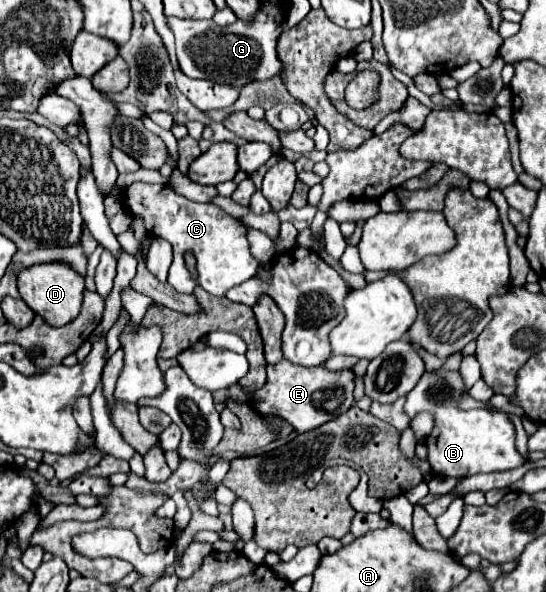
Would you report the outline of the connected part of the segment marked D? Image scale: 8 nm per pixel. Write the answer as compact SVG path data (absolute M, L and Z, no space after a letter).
M41 263L41 265L33 265L25 271L21 271L21 275L17 277L17 289L19 289L21 299L29 305L29 309L33 309L37 315L41 315L49 325L63 327L79 315L85 283L83 283L83 277L77 275L67 265Z

